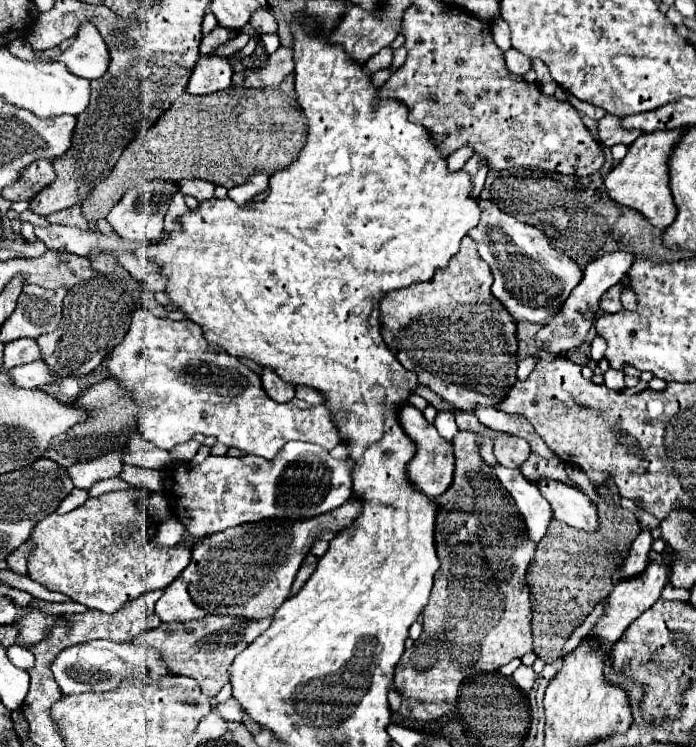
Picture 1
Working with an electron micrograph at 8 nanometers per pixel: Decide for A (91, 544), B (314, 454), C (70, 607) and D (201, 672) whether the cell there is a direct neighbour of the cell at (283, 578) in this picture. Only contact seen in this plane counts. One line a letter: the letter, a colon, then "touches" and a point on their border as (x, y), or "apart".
A: touches (188, 563)
B: touches (275, 518)
C: apart
D: touches (240, 618)

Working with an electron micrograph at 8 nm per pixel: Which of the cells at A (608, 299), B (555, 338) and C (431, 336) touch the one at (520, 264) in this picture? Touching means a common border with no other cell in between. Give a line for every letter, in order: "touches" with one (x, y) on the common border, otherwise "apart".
A: apart
B: touches (567, 297)
C: touches (502, 308)

